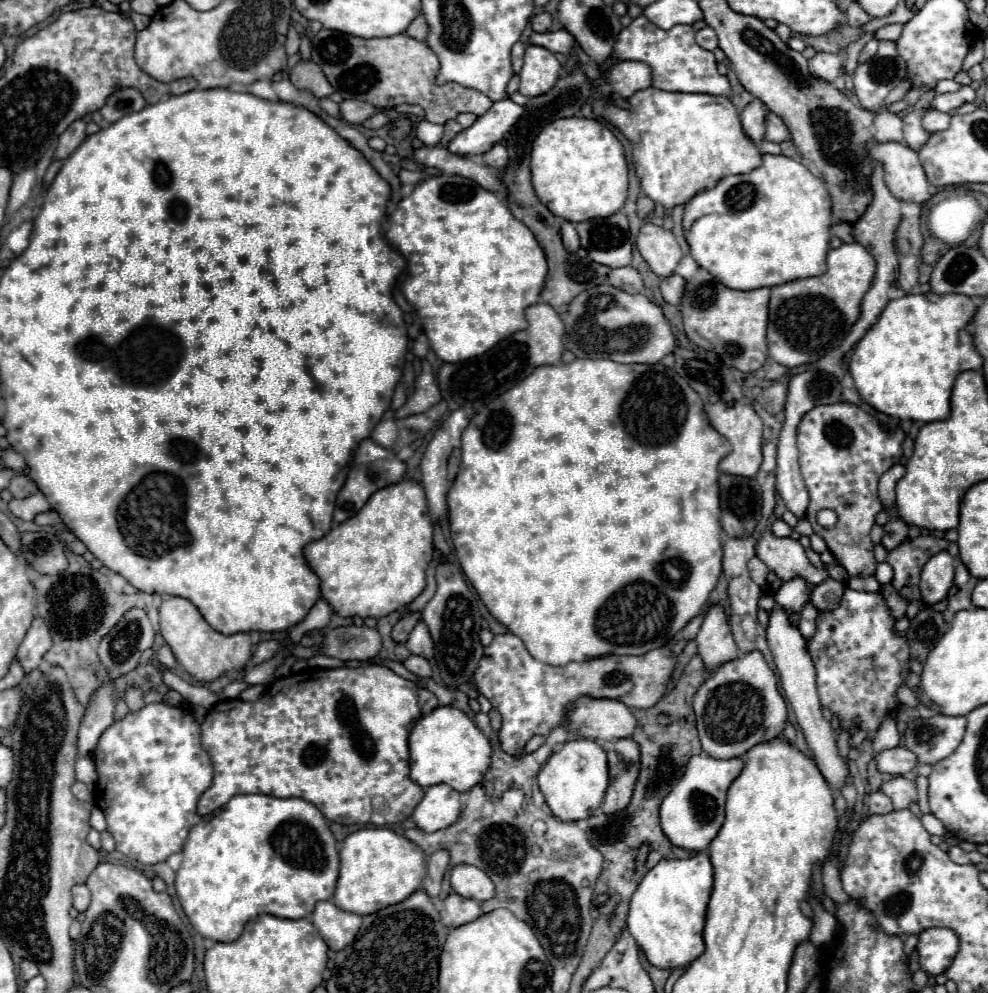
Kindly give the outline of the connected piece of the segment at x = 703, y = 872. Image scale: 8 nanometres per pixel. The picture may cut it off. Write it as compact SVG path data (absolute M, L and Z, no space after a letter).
M706 853L688 859L662 859L646 873L630 905L630 931L648 961L660 969L688 967L704 953L704 917L714 885L714 869Z

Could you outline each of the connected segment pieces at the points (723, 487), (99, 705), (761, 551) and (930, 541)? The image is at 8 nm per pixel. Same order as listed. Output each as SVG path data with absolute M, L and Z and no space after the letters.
M722 473L718 483L722 501L722 529L730 537L752 535L762 503L762 489L758 481Z
M100 687L80 725L78 731L78 755L80 757L90 757L92 749L96 749L100 735L104 733L104 729L108 729L112 725L112 713L114 713L114 697L112 697L112 687Z
M770 525L756 541L756 557L764 561L782 581L788 581L794 575L802 575L806 581L818 585L828 577L826 571L810 565L804 547L796 539L776 537Z
M920 535L914 541L904 541L904 545L898 545L896 549L888 551L886 563L892 565L894 569L894 579L892 585L908 599L916 599L922 603L918 583L920 583L920 573L926 561L930 559L930 553L936 555L948 547L946 539L936 539L936 537L924 537Z

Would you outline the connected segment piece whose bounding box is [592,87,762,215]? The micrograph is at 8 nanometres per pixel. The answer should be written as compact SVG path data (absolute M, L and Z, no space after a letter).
M648 87L636 91L628 99L628 107L618 107L612 99L596 99L592 107L596 117L618 127L630 141L642 193L662 205L666 215L676 205L688 203L696 193L712 189L726 175L750 173L762 163L758 145L744 135L738 111L726 97L668 93Z

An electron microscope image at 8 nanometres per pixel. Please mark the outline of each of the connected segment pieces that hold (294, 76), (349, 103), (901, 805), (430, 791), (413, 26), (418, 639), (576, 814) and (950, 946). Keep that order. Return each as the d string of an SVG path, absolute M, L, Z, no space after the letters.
M300 61L292 71L290 71L290 83L296 87L296 89L302 89L302 91L308 91L312 93L314 97L322 99L322 97L328 97L334 93L332 85L328 85L328 79L324 77L322 69L312 63L312 61Z
M346 99L340 103L340 113L342 113L342 119L346 119L348 123L362 123L364 119L368 119L370 115L374 115L378 109L370 103L364 103L364 101L356 101L356 99Z
M900 775L886 781L880 787L880 791L892 799L894 809L906 809L912 801L916 801L916 785L914 785L914 781L906 779L906 777L900 777Z
M448 785L428 787L422 801L414 807L412 819L418 829L432 833L450 827L460 815L460 793Z
M418 15L418 17L408 25L408 29L404 31L404 35L412 37L412 39L418 39L418 41L424 41L424 39L426 39L426 31L428 31L428 25L426 25L424 17Z
M420 621L412 629L412 633L406 641L406 647L412 655L420 655L420 657L426 657L426 659L430 659L434 655L434 643L430 639L430 633L428 633L428 627L424 625L424 621Z
M574 739L550 755L538 773L538 787L546 797L550 811L562 821L590 817L602 803L608 787L608 761L604 749L592 739Z
M946 927L928 929L920 935L916 951L918 951L920 969L932 977L940 975L950 967L958 951L958 937L954 931Z

